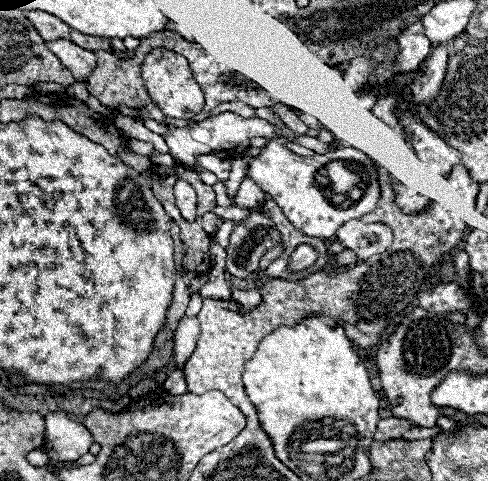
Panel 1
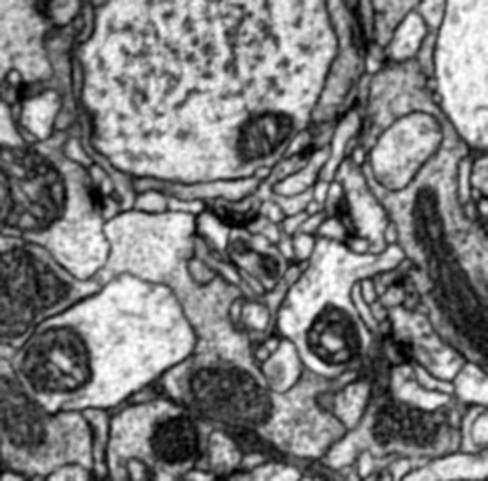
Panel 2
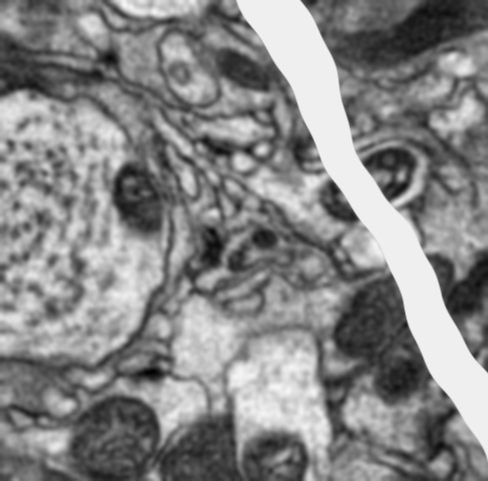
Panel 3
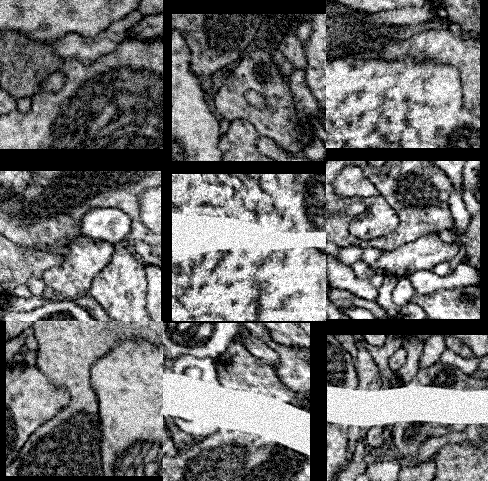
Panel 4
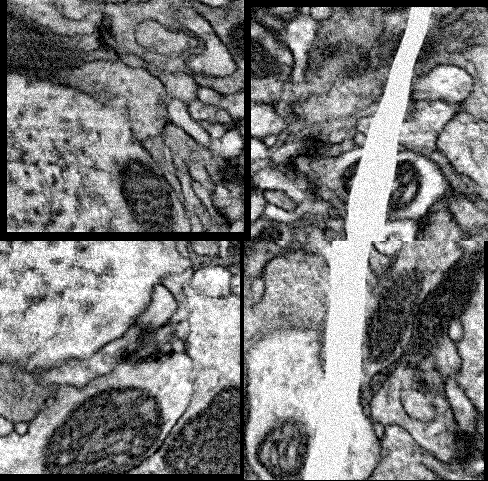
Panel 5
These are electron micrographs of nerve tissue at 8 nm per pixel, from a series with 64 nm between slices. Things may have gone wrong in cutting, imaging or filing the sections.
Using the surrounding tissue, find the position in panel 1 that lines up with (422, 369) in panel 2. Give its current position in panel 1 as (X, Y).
(412, 73)

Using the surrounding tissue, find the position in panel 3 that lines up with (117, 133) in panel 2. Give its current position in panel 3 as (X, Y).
(90, 338)

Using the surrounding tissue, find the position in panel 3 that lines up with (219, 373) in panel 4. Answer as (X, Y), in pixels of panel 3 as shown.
(418, 219)

